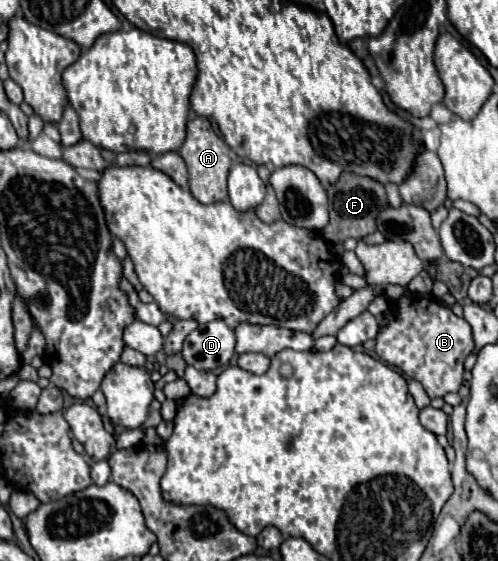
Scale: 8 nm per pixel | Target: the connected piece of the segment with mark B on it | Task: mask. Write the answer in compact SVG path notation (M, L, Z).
M413 293L393 303L389 311L393 313L393 321L377 335L377 355L399 367L407 377L417 379L431 399L443 397L449 391L459 391L465 373L463 363L475 347L471 325L451 309L441 307L433 297L419 297Z

